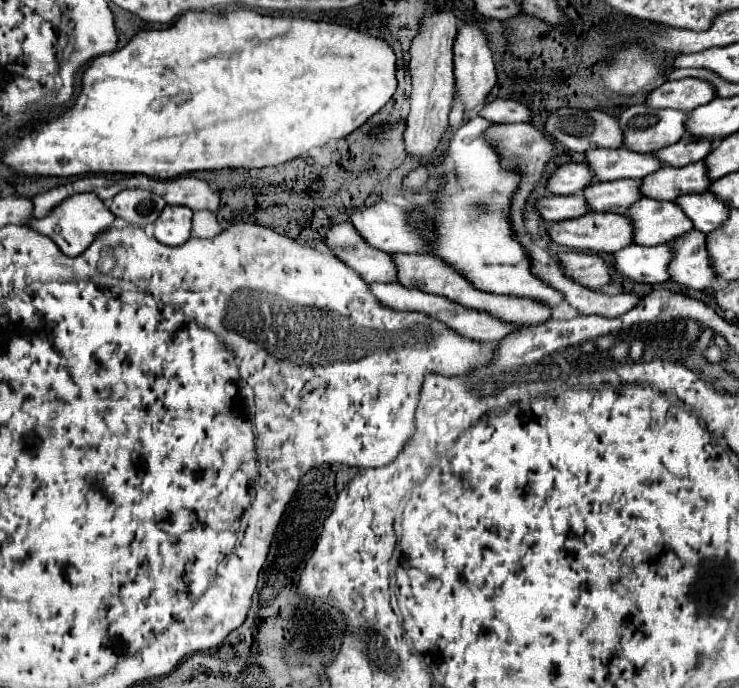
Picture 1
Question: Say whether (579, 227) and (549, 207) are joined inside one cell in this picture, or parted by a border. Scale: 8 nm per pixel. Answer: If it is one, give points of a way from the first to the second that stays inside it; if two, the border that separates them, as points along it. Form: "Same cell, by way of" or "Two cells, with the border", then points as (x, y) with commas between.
Two cells, with the border (546, 223), (563, 222), (564, 220), (580, 218), (580, 216), (584, 216), (584, 214), (588, 214), (588, 212), (593, 211)

